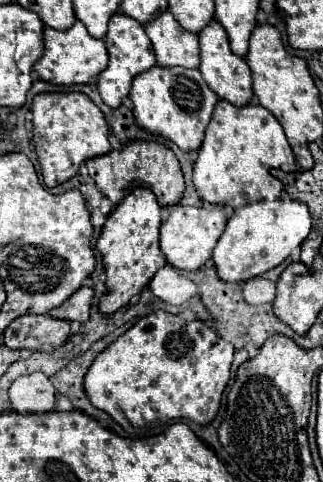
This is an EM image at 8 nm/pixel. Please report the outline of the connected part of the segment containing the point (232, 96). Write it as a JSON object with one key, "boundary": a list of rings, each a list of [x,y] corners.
{"boundary":[[[211,21],[203,29],[203,33],[199,33],[199,43],[201,43],[201,65],[199,65],[199,71],[201,71],[203,79],[207,81],[207,85],[211,87],[211,91],[217,93],[221,99],[227,99],[231,105],[245,107],[251,101],[251,97],[253,97],[251,71],[249,71],[247,61],[243,57],[237,57],[231,51],[225,29],[217,21]]]}

